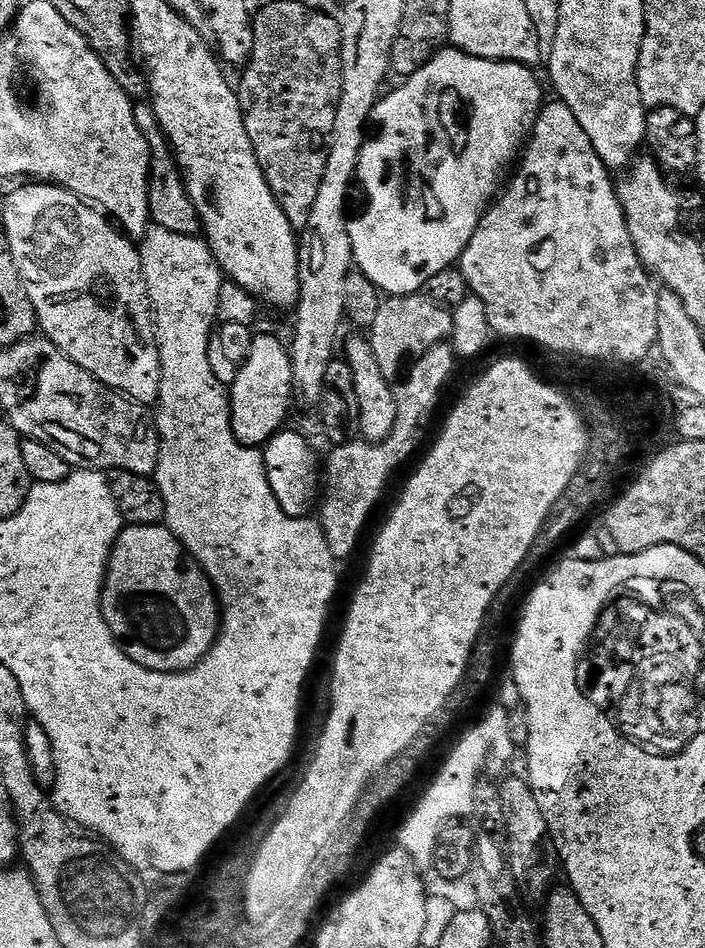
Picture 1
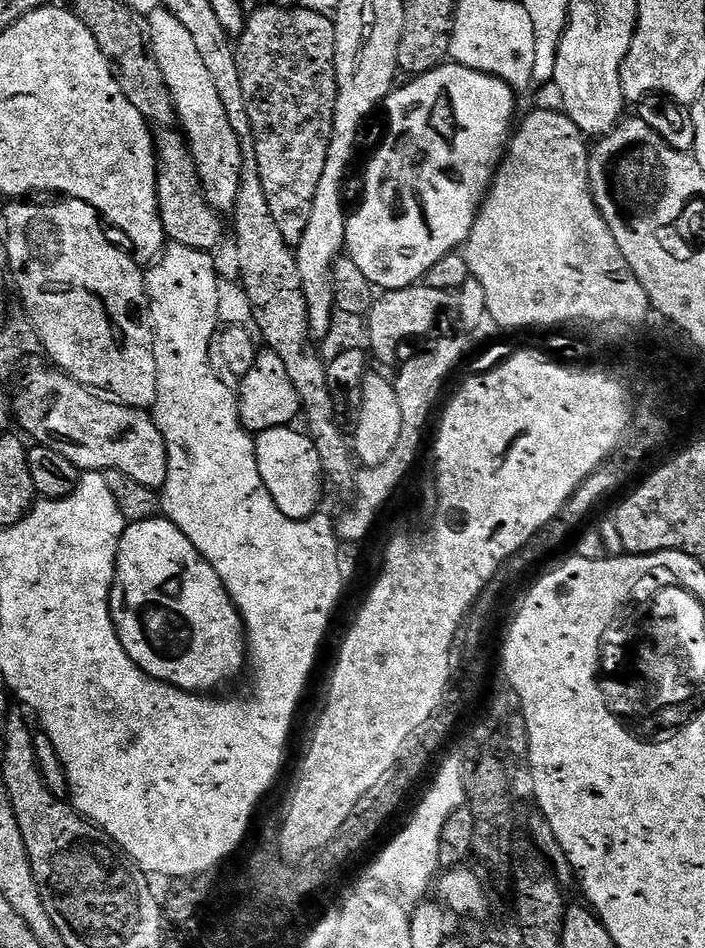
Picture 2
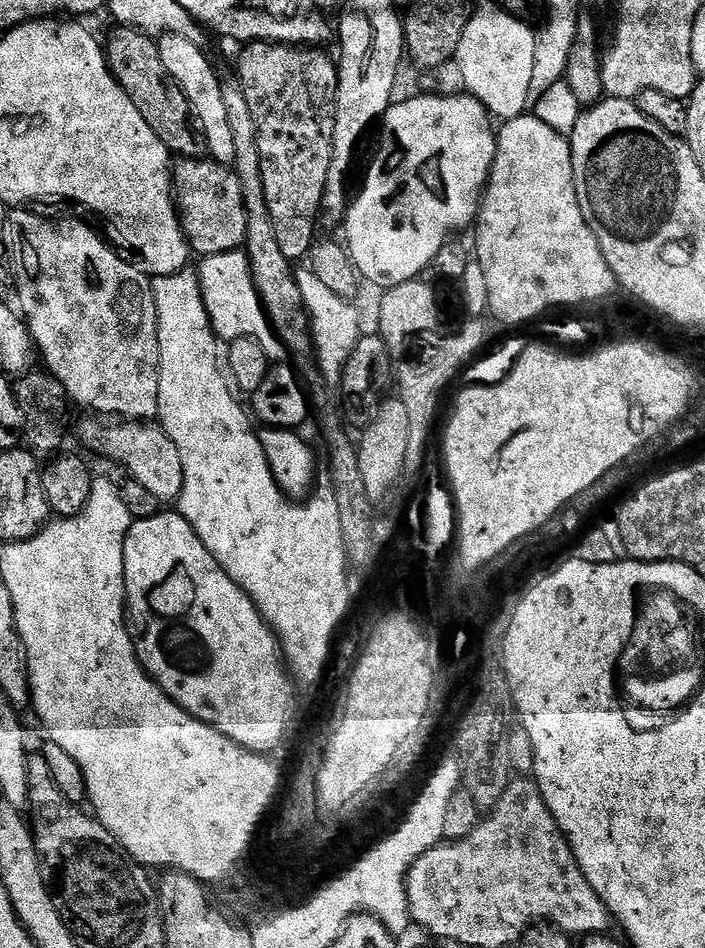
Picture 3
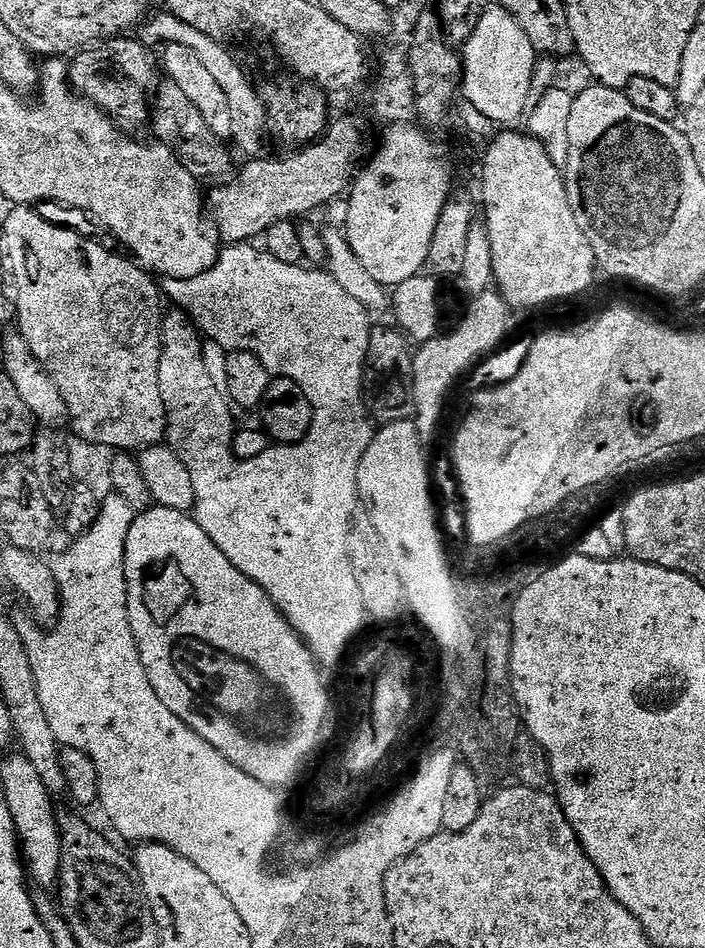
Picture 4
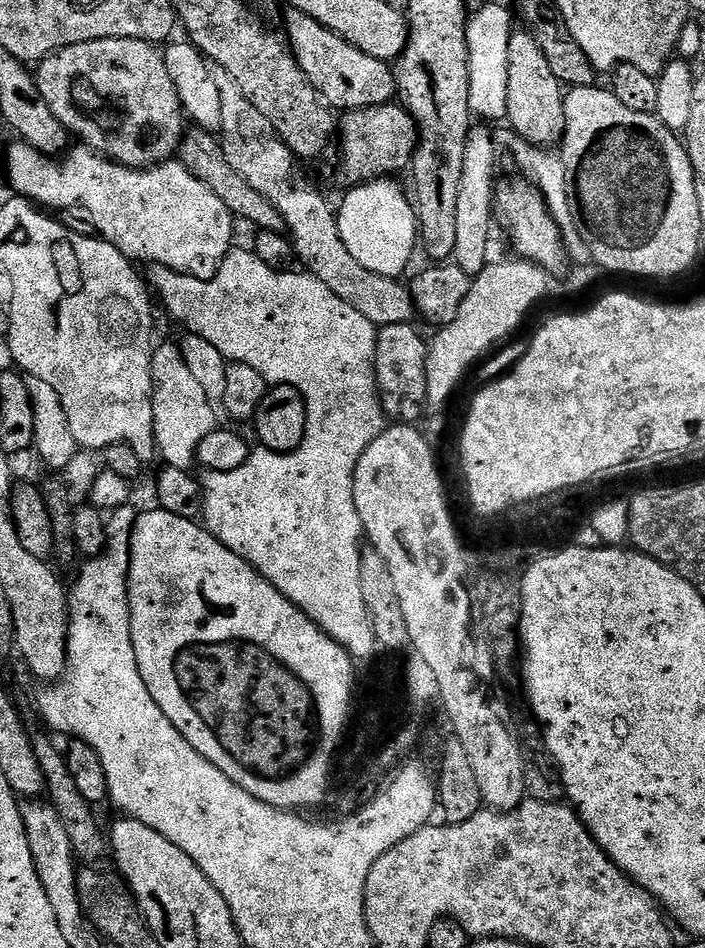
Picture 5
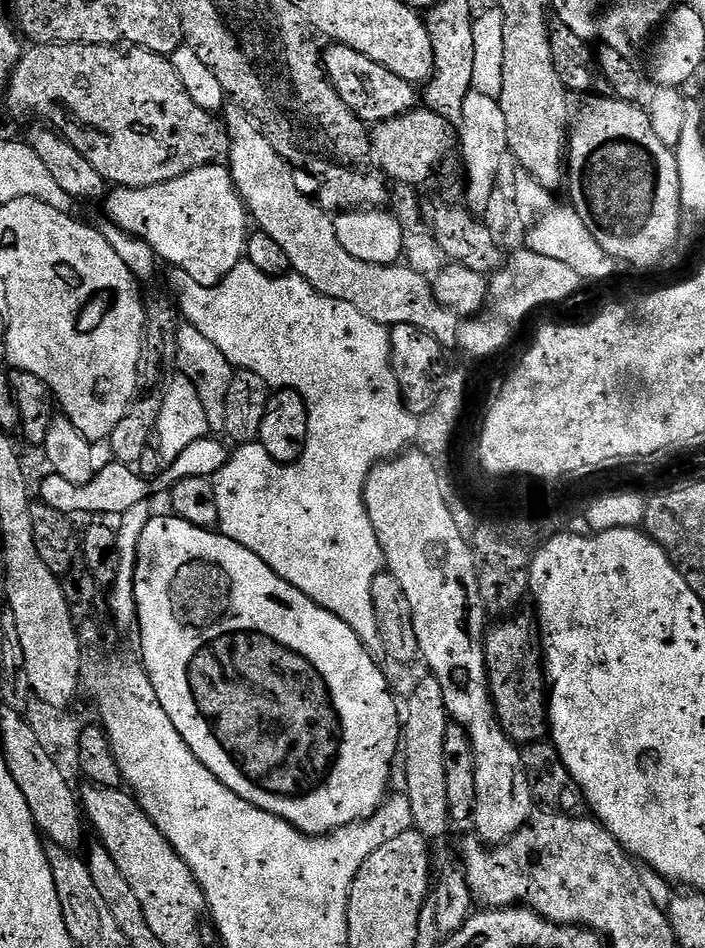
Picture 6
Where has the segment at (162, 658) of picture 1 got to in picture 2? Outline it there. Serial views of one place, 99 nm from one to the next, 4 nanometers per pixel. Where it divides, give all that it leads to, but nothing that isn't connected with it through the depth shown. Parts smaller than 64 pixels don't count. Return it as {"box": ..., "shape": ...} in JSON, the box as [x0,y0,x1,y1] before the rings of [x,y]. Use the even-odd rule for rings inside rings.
{"box":[110,519,246,693],"shape":[[[168,519],[143,520],[137,524],[127,525],[120,542],[120,552],[117,554],[116,581],[112,588],[110,603],[112,605],[112,621],[116,623],[116,633],[120,635],[120,641],[126,650],[126,654],[130,654],[130,658],[134,663],[148,676],[153,676],[154,679],[161,680],[167,684],[173,684],[184,692],[211,693],[213,690],[216,690],[212,688],[219,686],[220,680],[226,679],[231,674],[232,660],[243,661],[245,659],[246,637],[244,635],[244,620],[240,617],[240,612],[237,610],[235,602],[230,598],[222,578],[218,578],[214,566],[210,566],[210,562],[206,562],[206,558],[202,558],[202,554],[198,554],[194,542],[190,542],[190,538],[174,522]]]}

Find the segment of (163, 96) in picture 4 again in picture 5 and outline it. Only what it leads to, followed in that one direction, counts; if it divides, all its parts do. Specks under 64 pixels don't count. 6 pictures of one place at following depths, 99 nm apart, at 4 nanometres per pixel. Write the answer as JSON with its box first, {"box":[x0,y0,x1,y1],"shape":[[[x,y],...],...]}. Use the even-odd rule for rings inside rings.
{"box":[178,126,288,233],"shape":[[[195,126],[189,127],[180,144],[178,159],[202,182],[206,182],[206,186],[210,186],[210,190],[214,190],[214,194],[218,194],[222,202],[226,202],[237,221],[245,220],[246,223],[253,224],[253,229],[256,230],[287,233],[288,227],[282,214],[278,214],[274,205],[262,194],[258,194],[258,190],[254,190],[254,186],[250,186],[250,182],[246,182],[246,178],[242,178],[238,170],[234,170],[234,166],[230,166],[230,162],[226,160],[223,143],[213,133]]]}

